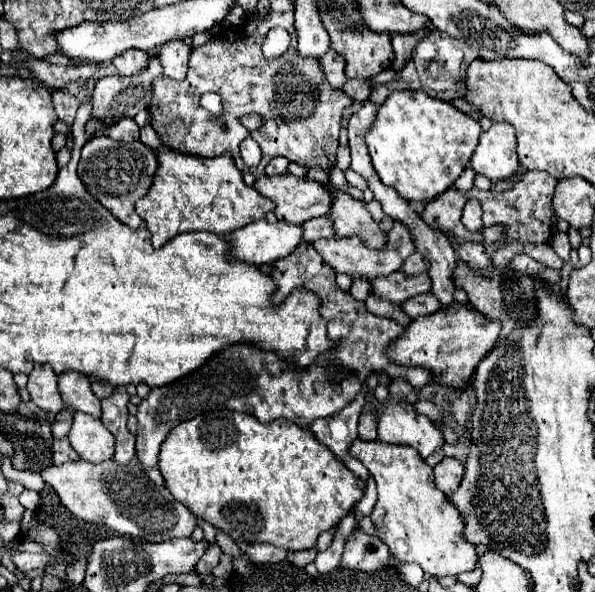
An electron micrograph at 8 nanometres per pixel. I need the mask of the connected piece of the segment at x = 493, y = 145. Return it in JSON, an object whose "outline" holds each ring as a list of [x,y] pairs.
{"outline":[[[494,123],[480,135],[480,143],[470,159],[476,173],[486,175],[490,181],[508,179],[518,171],[516,131],[510,123]]]}

